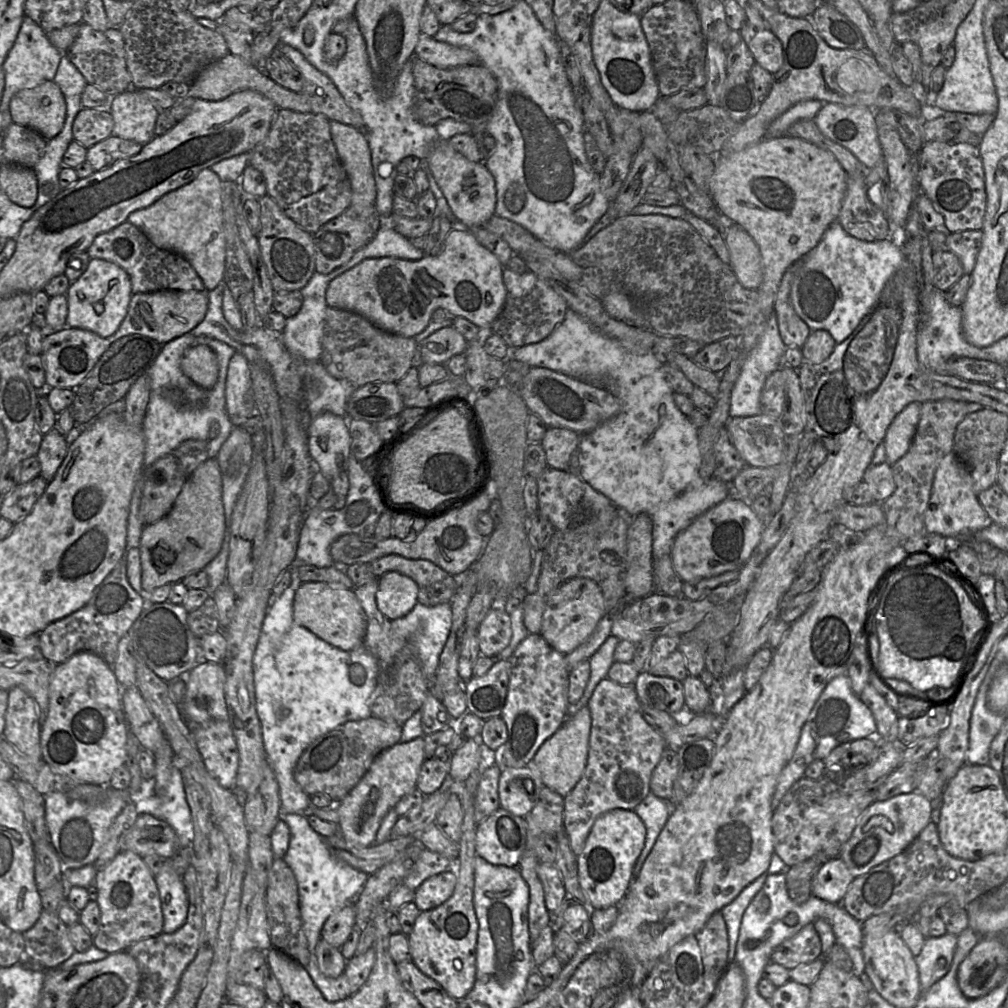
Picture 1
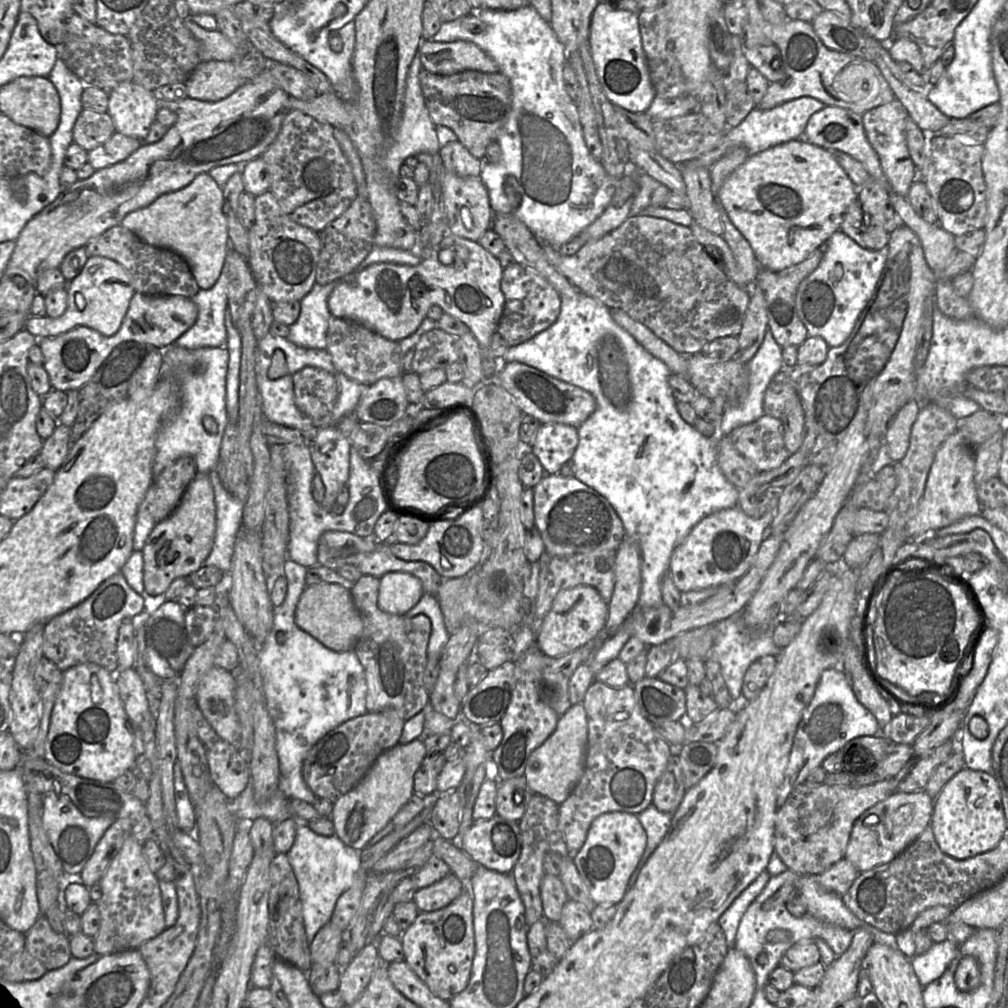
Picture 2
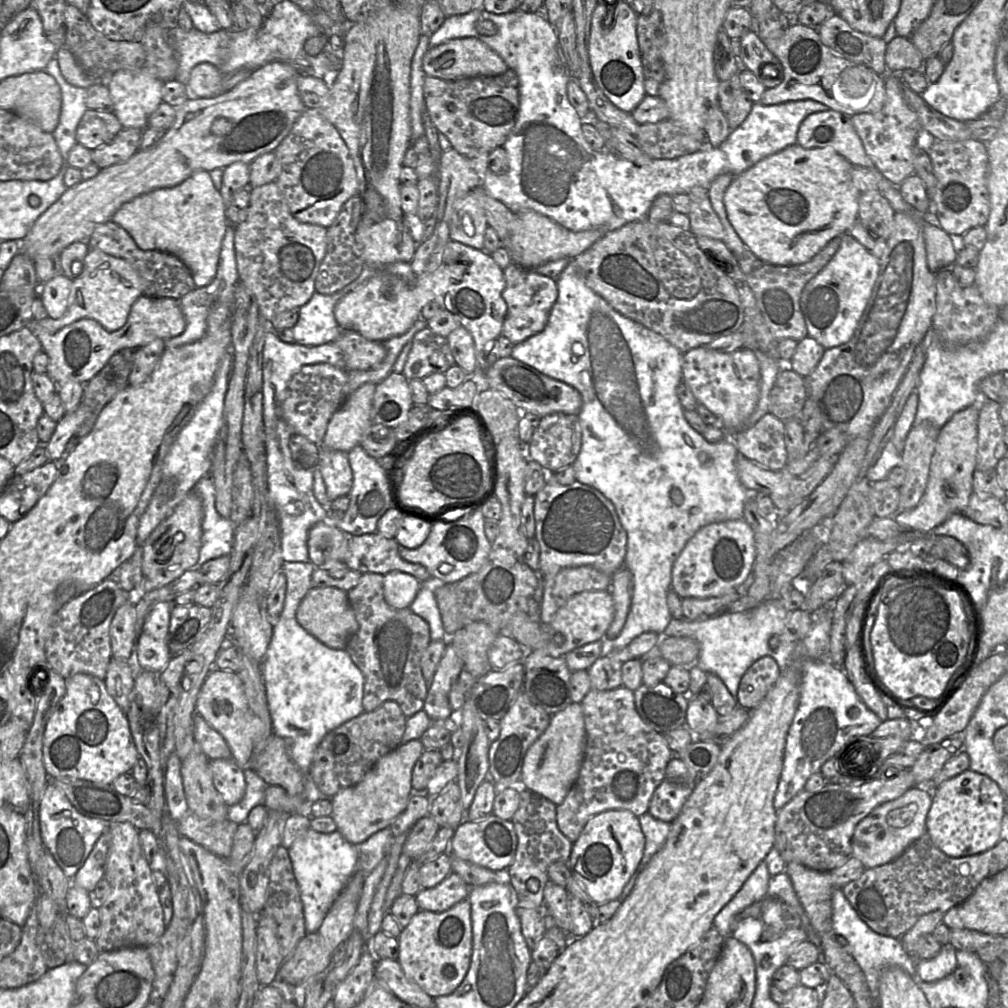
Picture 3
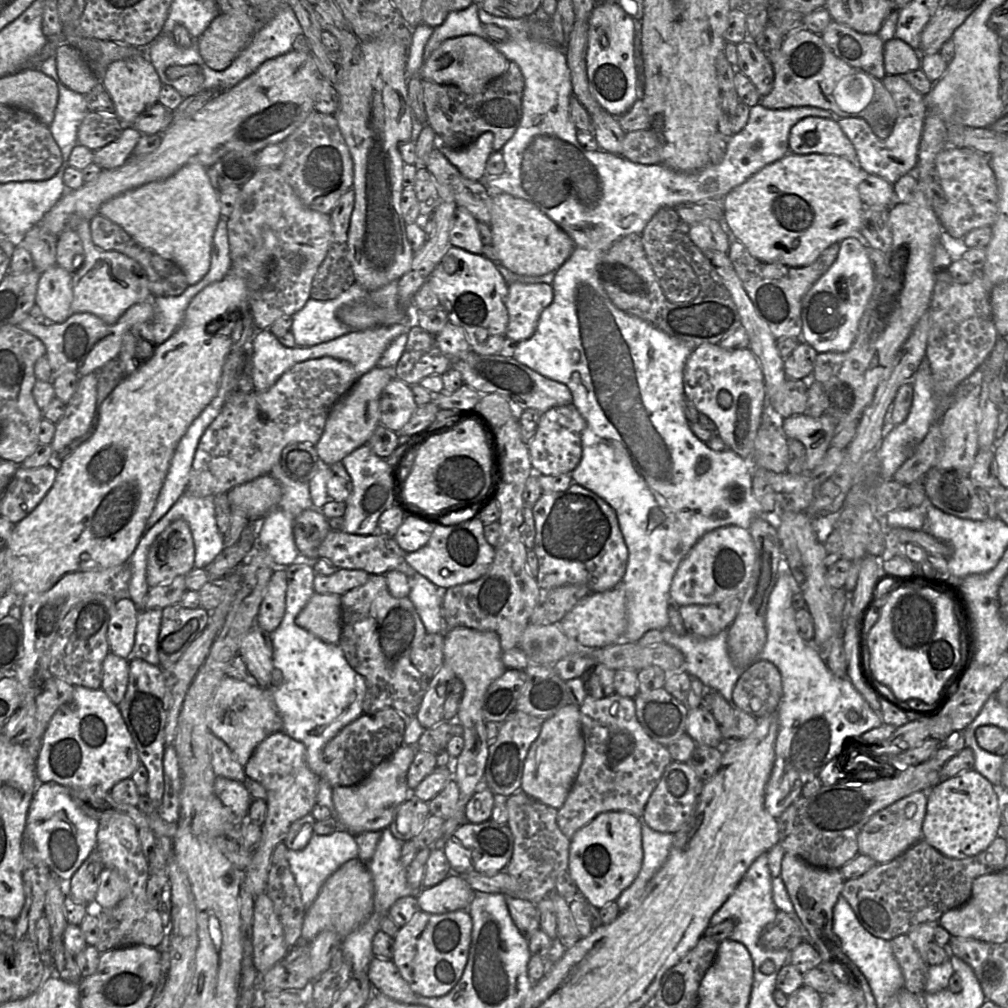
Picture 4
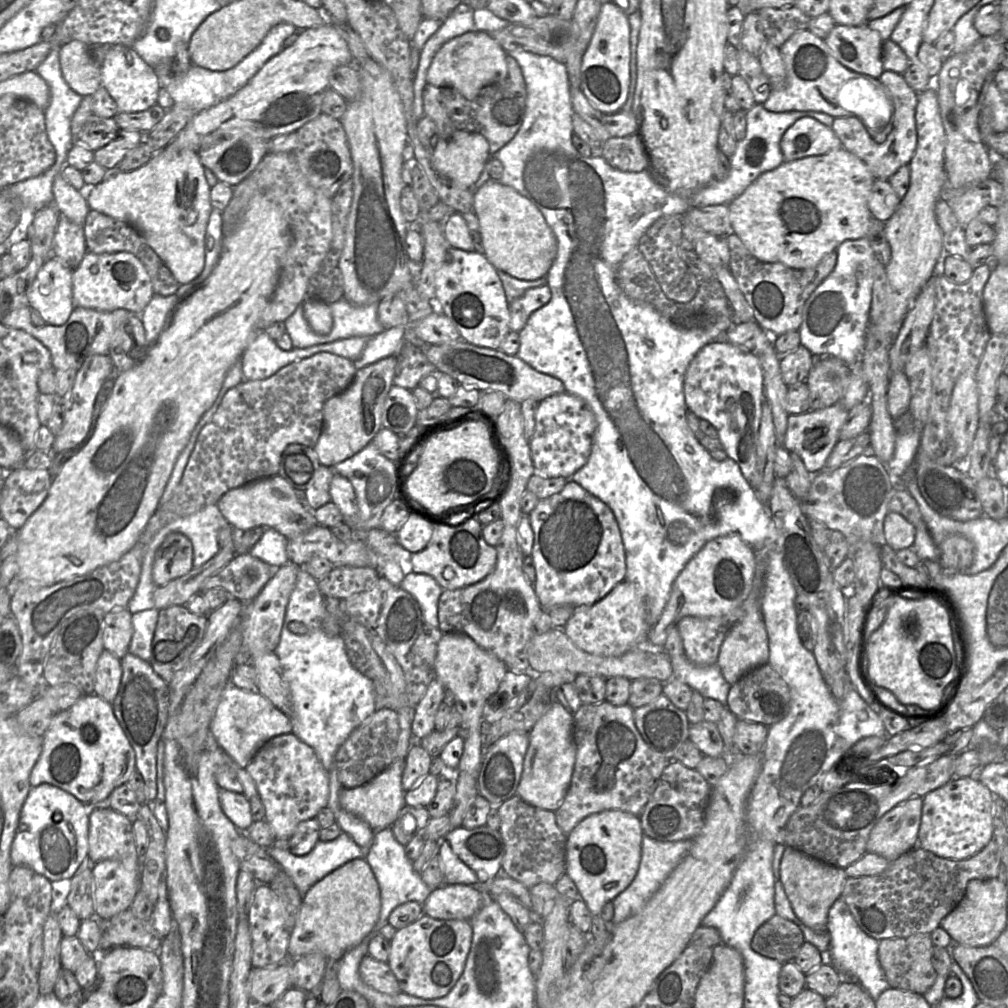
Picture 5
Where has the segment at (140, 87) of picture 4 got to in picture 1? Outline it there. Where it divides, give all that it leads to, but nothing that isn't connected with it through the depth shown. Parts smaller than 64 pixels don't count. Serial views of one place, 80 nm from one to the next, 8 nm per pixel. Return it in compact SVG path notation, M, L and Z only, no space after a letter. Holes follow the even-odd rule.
M130 88L110 98L107 106L113 118L113 135L144 145L154 137L159 111Z

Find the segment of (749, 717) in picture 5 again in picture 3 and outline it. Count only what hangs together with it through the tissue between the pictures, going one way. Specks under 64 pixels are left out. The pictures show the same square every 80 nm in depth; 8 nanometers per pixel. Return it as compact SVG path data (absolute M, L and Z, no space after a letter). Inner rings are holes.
M770 656L755 661L742 676L737 693L737 705L747 709L755 709L776 683L780 668Z

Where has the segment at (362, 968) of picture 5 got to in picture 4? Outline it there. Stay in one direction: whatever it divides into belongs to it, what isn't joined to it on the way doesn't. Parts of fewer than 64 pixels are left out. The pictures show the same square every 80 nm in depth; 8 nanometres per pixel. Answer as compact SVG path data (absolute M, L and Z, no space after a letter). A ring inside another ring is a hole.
M373 957L367 976L374 991L402 1004L417 1005L418 996L402 978L392 960Z

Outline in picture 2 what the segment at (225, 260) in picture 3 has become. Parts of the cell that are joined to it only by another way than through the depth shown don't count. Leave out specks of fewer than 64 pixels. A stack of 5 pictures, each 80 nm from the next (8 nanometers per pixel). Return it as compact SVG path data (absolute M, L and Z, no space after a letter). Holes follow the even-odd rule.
M224 261L221 274L213 287L207 290L200 289L191 297L198 308L197 319L194 325L183 333L174 344L185 349L225 346L228 281L229 264Z

